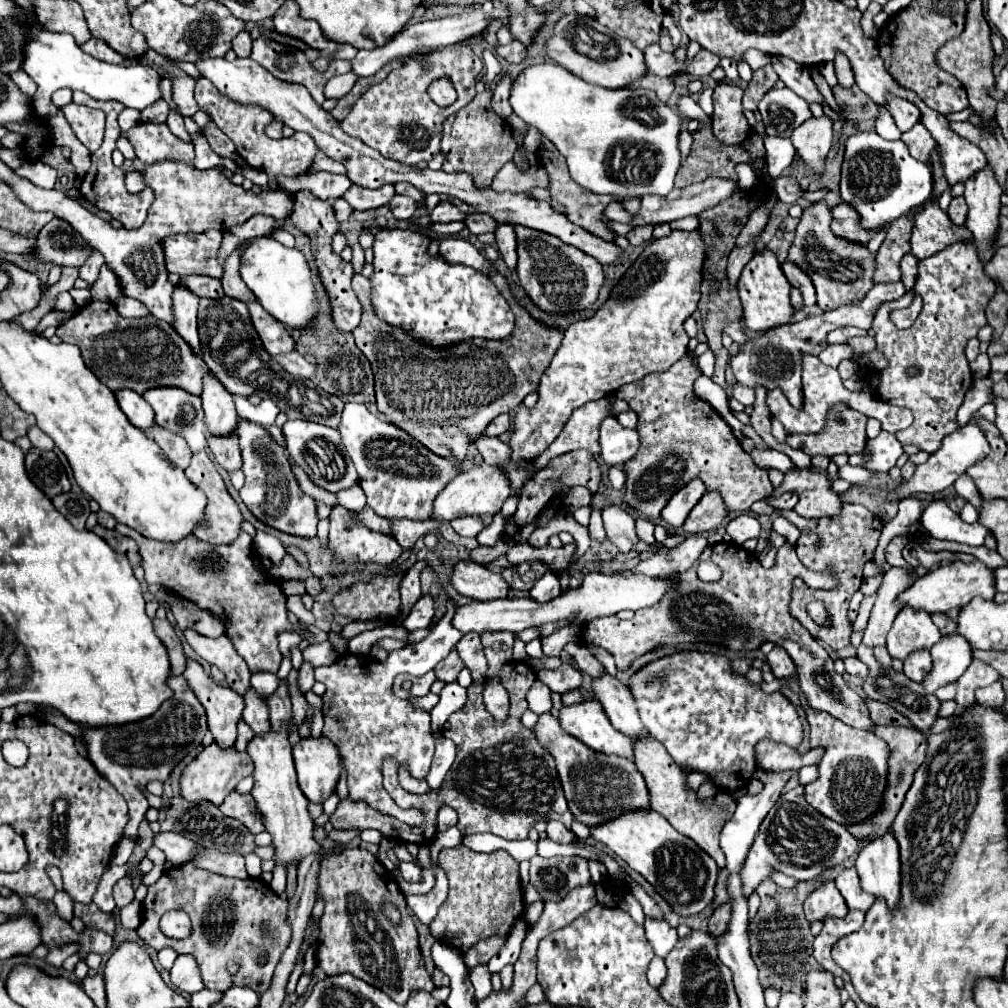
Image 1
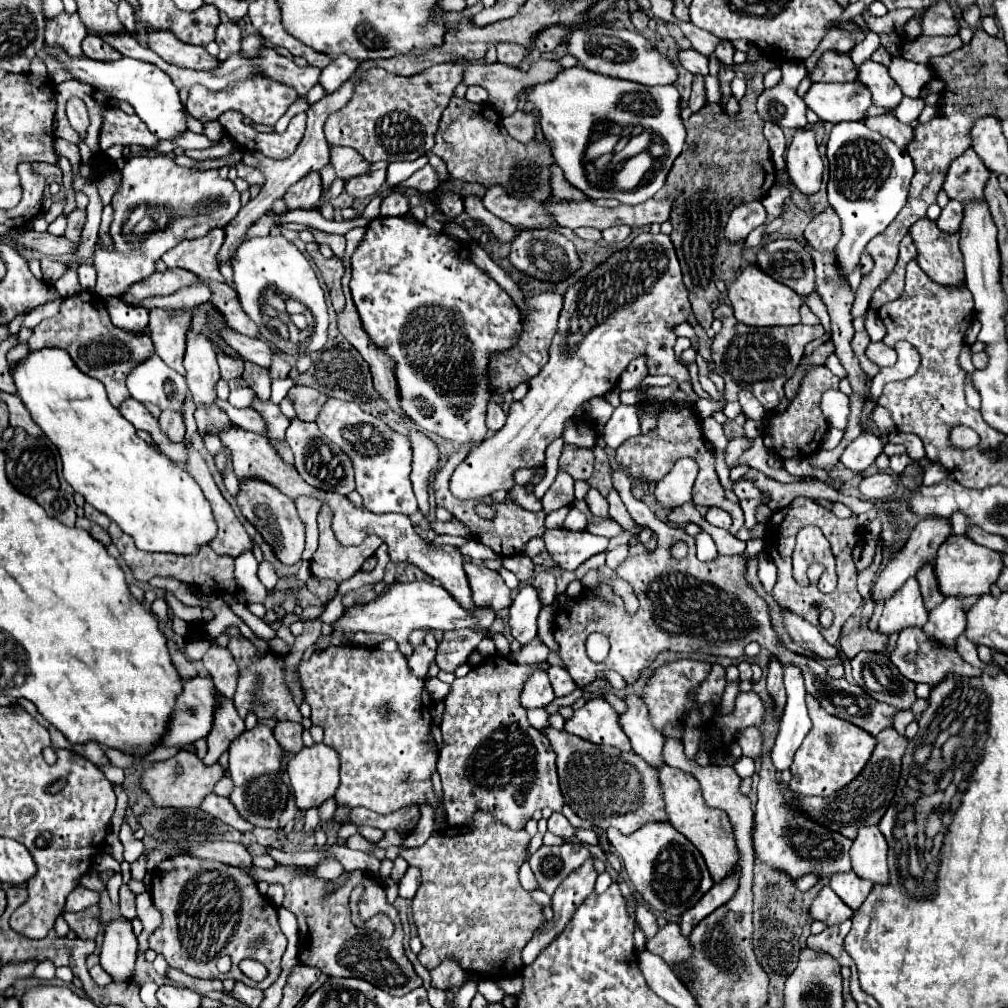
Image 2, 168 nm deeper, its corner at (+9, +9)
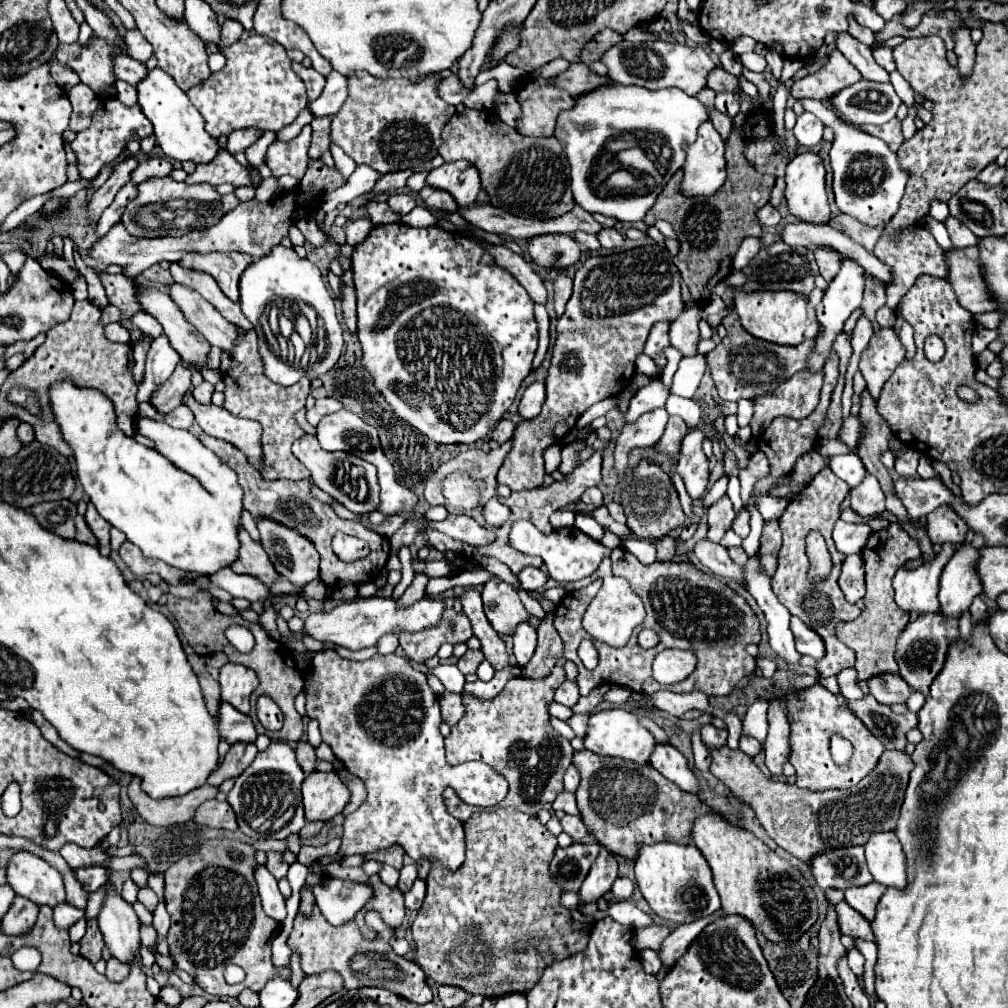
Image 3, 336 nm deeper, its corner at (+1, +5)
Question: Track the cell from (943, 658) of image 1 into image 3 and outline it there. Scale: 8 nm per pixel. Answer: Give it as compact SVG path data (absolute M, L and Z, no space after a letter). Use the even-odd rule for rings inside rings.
M960 546L954 556L950 558L950 562L944 566L944 572L940 576L940 614L944 618L960 618L972 604L974 596L978 596L982 592L982 584L978 580L978 574L974 574L974 562L978 560L978 550L968 546Z

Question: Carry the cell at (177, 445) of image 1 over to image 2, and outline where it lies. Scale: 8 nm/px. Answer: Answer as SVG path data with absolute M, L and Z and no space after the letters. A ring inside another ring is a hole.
M162 410L158 420L160 420L162 430L168 432L170 440L174 440L174 442L182 442L184 440L186 424L184 424L184 418L182 418L182 414L178 410Z

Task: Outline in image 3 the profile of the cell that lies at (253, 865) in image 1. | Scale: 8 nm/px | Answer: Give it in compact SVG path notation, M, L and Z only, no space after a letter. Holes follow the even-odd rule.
M256 866L254 878L258 884L258 892L262 898L264 912L268 916L272 916L274 920L282 922L286 918L286 898L280 894L280 890L276 886L276 878L266 870L266 866Z

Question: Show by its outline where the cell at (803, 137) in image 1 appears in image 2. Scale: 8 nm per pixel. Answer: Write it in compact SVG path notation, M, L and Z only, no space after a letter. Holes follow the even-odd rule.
M808 128L796 130L794 140L786 152L786 172L792 184L806 196L820 190L822 182L822 158L814 140L814 132Z

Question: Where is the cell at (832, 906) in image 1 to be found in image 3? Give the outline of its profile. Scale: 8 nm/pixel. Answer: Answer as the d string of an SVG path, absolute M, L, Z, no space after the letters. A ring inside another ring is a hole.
M840 902L840 904L836 904L836 914L838 914L838 926L840 926L842 934L874 940L870 922L866 918L862 918L862 914L858 914L852 906L846 906L846 902Z

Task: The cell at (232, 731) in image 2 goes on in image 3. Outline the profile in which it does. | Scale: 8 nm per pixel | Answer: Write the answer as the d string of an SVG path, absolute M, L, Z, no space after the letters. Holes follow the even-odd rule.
M236 742L230 746L228 754L224 756L222 764L218 766L218 770L214 770L214 774L210 774L208 784L212 786L220 786L226 778L232 776L240 776L242 770L248 768L248 764L254 760L256 756L256 744L254 742L246 742L246 746L242 746L242 742Z

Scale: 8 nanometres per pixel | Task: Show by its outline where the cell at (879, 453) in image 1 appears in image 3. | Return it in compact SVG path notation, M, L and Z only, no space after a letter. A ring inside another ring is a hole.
M848 452L848 454L840 454L830 458L830 470L842 478L850 488L858 486L858 482L862 482L862 478L866 478L866 468L862 466L862 460L856 452Z

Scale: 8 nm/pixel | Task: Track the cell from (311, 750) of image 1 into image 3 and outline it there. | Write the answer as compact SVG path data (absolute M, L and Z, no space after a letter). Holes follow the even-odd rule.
M332 772L308 774L302 782L302 800L306 810L306 820L330 820L340 814L350 800L348 786Z

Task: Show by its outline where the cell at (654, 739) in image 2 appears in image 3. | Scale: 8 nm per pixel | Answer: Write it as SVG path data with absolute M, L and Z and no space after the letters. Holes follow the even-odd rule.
M656 742L654 754L650 756L650 764L668 780L672 780L676 786L680 786L686 792L696 794L698 792L698 782L692 770L688 770L686 758L668 742Z

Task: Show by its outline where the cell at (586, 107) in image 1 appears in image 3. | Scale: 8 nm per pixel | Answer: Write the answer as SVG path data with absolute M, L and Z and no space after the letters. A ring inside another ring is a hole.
M608 84L596 88L594 92L580 94L576 98L574 108L562 110L556 122L554 136L562 142L568 162L570 162L570 180L572 180L572 194L576 204L580 204L588 212L600 212L606 216L614 216L620 222L638 222L644 220L650 206L654 206L658 194L640 194L640 192L612 192L606 196L598 196L592 186L594 164L600 148L612 136L622 132L644 130L652 134L664 134L666 144L672 148L672 160L668 164L668 174L674 174L686 160L684 144L694 142L698 126L708 118L706 108L686 92L678 88L662 88L662 90L646 90L642 86L622 86L622 84Z

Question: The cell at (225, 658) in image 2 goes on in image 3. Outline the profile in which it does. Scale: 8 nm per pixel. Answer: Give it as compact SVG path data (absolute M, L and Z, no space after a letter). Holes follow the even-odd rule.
M226 662L220 668L218 682L220 682L220 688L222 688L222 700L230 702L236 710L248 714L248 710L250 710L250 694L260 684L254 670L242 666L242 664Z

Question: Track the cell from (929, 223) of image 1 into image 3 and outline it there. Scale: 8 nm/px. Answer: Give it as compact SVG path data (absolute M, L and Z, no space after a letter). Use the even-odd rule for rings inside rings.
M962 248L962 250L948 250L946 252L946 264L948 264L948 276L958 304L970 310L972 314L994 310L996 302L990 300L990 294L986 290L986 284L982 280L980 268L978 268L978 248Z

